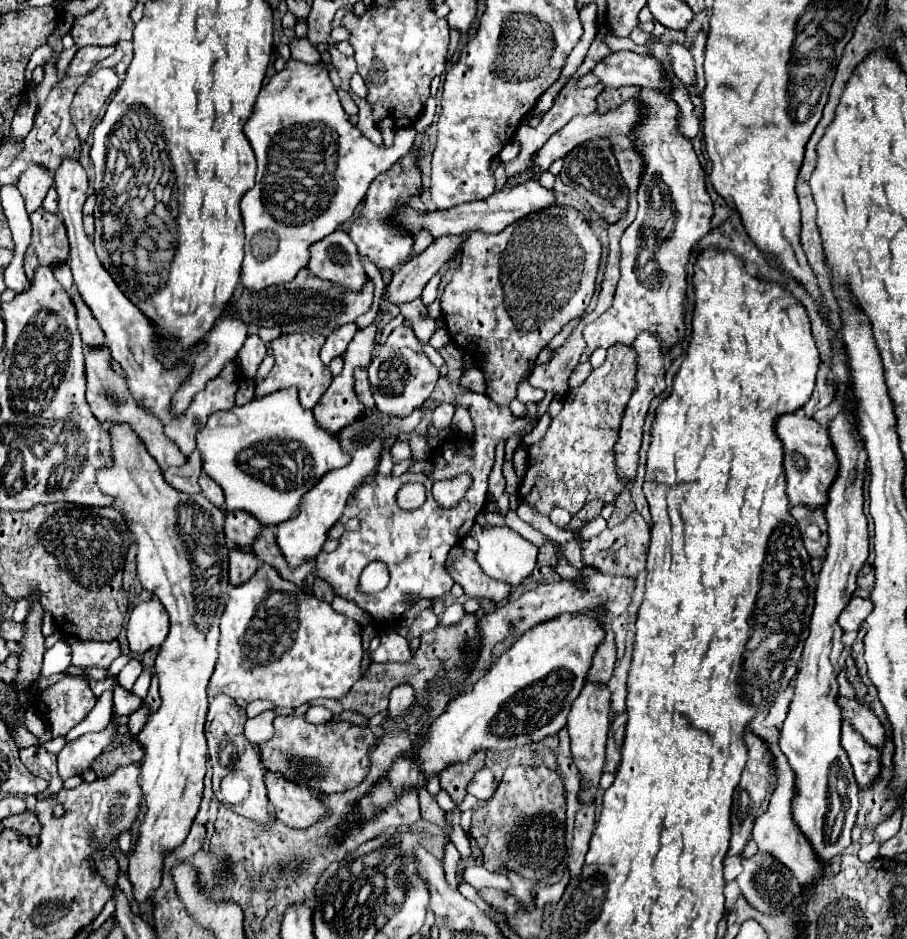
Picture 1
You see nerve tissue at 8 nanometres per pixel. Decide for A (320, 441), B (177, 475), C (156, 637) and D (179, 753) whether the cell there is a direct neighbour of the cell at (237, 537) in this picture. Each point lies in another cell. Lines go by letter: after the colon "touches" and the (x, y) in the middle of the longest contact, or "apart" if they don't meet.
A: touches (250, 514)
B: apart
C: apart
D: touches (224, 531)

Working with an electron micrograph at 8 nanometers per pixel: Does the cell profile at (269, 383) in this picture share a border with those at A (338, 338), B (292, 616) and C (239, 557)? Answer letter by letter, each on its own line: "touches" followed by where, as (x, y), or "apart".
A: touches (319, 353)
B: apart
C: apart

